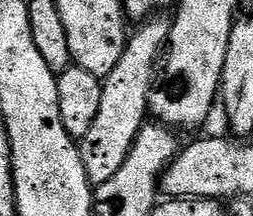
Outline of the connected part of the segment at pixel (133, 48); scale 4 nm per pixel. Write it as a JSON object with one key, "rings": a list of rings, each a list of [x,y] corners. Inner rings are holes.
{"rings":[[[155,16],[140,26],[143,27],[136,34],[134,31],[128,37],[127,51],[121,56],[121,60],[117,60],[117,68],[113,68],[113,72],[109,72],[103,82],[97,120],[93,120],[89,133],[77,142],[81,164],[85,164],[85,176],[92,187],[105,184],[105,180],[111,179],[121,169],[121,164],[125,164],[125,156],[129,156],[141,128],[149,118],[147,97],[151,95],[151,81],[155,74],[157,78],[157,63],[167,45],[171,24],[166,17],[163,19],[163,16]]]}

